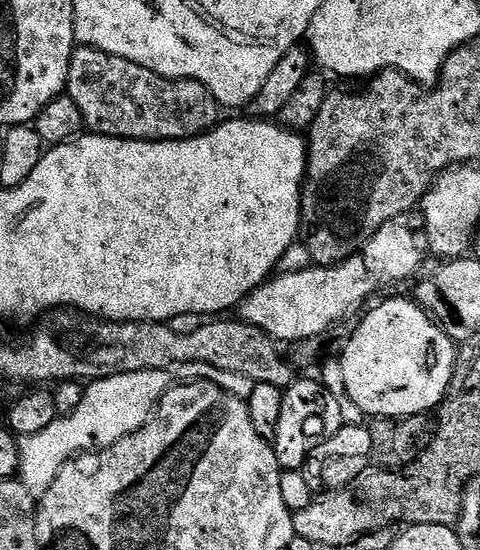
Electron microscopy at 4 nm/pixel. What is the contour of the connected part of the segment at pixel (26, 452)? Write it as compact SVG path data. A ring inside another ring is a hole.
M179 364L177 368L164 370L140 370L109 376L95 380L85 389L80 406L66 416L59 416L40 434L23 436L18 440L20 466L18 476L22 484L30 491L31 496L40 498L56 482L56 474L69 460L83 452L93 452L107 448L131 436L140 430L154 415L162 396L178 382L205 382L215 384L231 392L234 396L249 397L246 388L246 376L239 372L216 370L216 366L207 364Z

